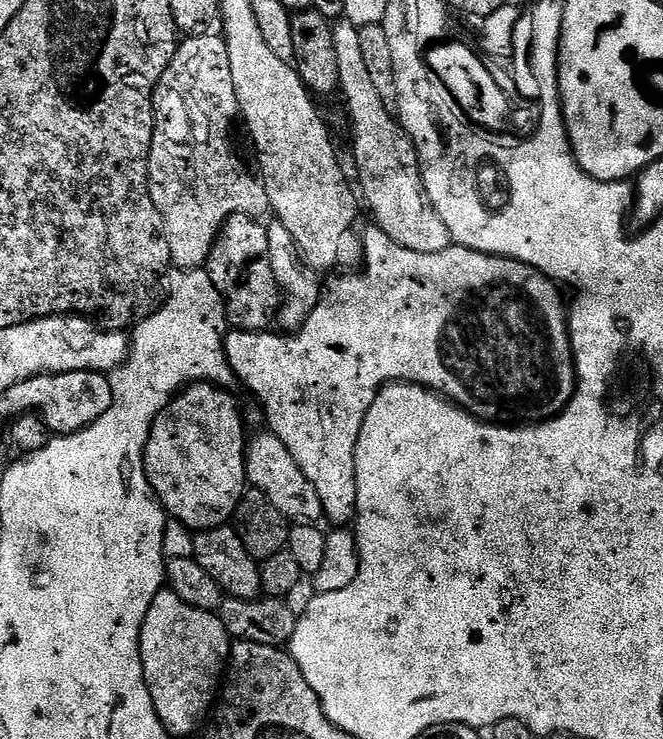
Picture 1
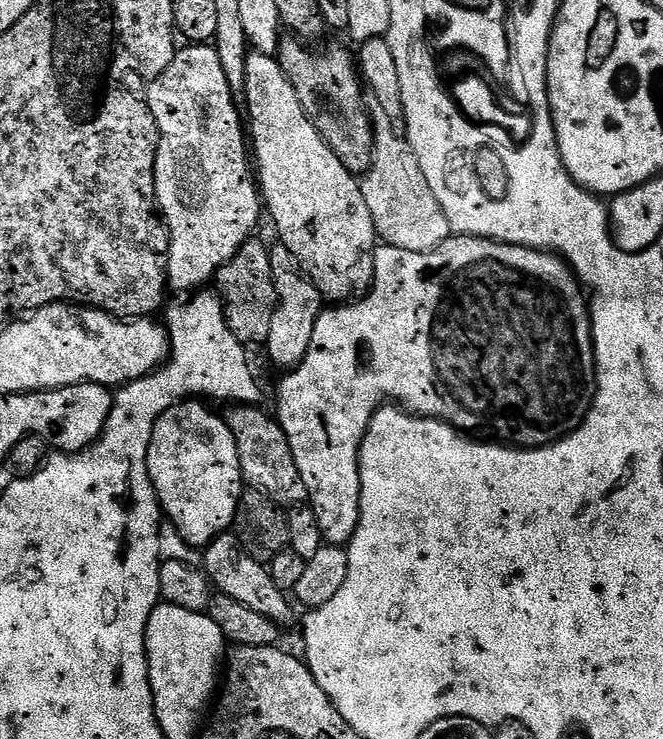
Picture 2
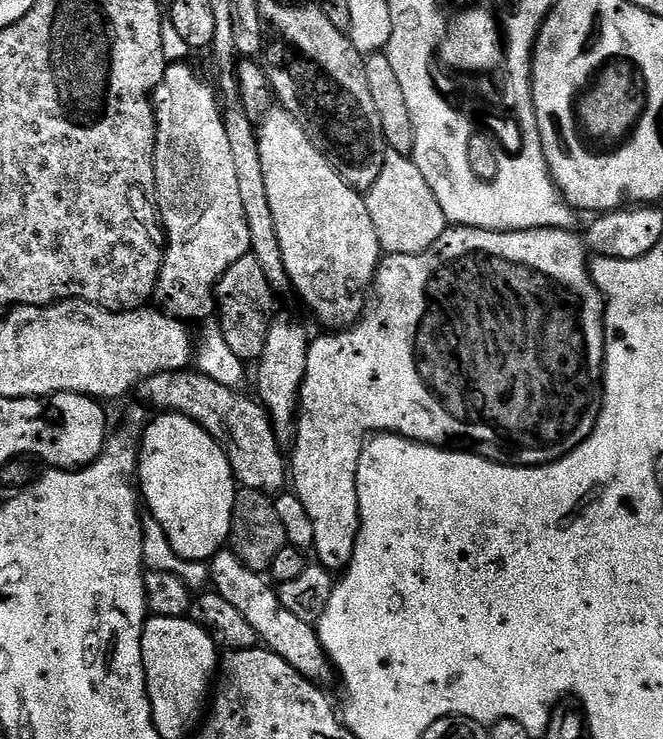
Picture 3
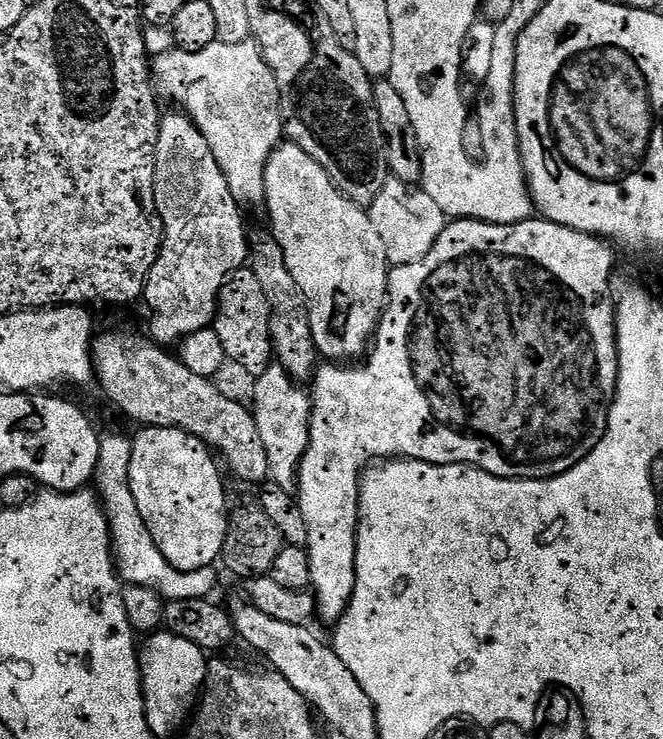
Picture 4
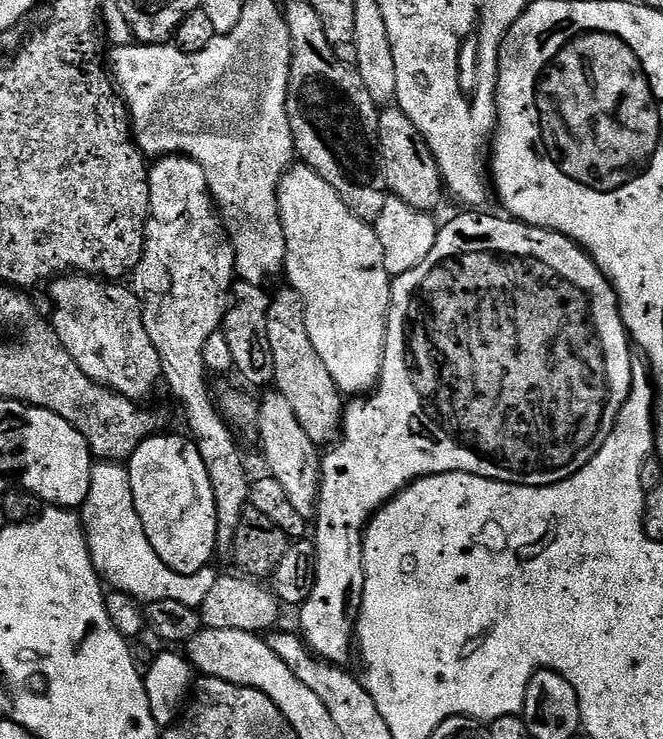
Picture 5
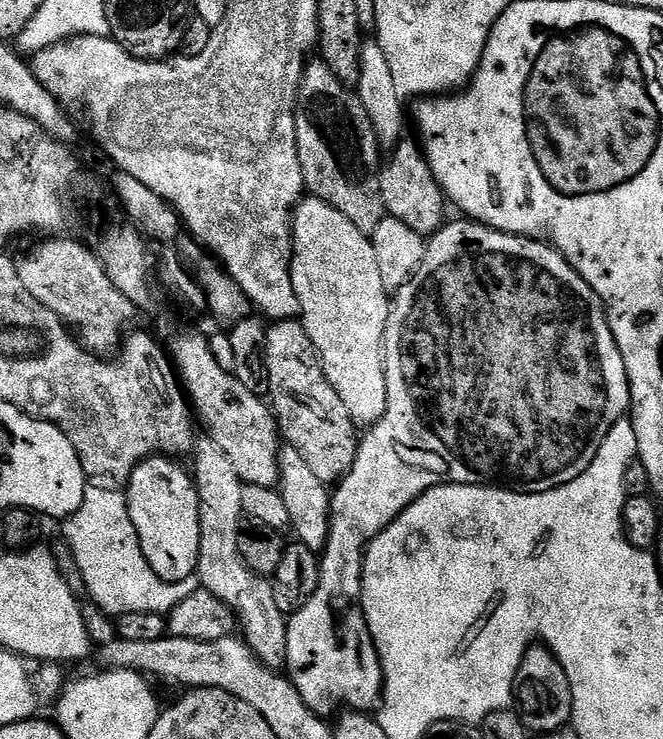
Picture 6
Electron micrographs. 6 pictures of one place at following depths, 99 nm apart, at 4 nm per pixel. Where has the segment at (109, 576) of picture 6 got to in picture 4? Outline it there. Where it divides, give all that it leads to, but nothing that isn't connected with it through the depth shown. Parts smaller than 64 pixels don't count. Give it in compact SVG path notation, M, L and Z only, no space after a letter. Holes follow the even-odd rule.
M105 431L100 437L100 457L94 477L100 503L104 513L108 515L108 529L112 532L112 551L121 581L128 586L137 584L153 588L165 601L211 597L216 588L215 567L183 572L170 566L162 550L158 550L158 542L154 542L142 518L142 510L138 510L138 502L134 502L134 490L130 486L132 442L133 437L124 432Z

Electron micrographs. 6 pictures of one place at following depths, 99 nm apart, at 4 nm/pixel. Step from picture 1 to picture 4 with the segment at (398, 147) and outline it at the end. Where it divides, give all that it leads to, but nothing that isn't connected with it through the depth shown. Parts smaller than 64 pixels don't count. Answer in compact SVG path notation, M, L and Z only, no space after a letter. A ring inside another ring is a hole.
M389 178L386 186L382 186L378 198L370 205L370 215L376 223L378 234L382 234L388 262L392 266L418 262L423 256L430 254L446 227L442 206L434 202L429 192L425 192L423 187L413 186L405 180L395 178Z

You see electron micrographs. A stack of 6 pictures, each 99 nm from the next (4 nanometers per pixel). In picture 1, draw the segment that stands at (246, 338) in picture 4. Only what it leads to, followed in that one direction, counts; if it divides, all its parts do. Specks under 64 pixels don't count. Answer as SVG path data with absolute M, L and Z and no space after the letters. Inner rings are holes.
M232 216L224 223L206 272L224 299L224 315L235 331L266 332L277 323L282 297L274 270L270 270L268 230L257 217Z

